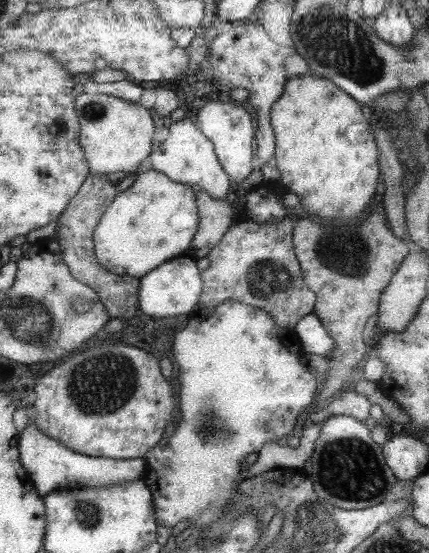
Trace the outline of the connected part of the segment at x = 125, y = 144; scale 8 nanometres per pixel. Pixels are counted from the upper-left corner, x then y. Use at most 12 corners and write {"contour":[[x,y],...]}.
{"contour":[[77,94],[79,145],[94,175],[131,173],[151,152],[138,103]]}

